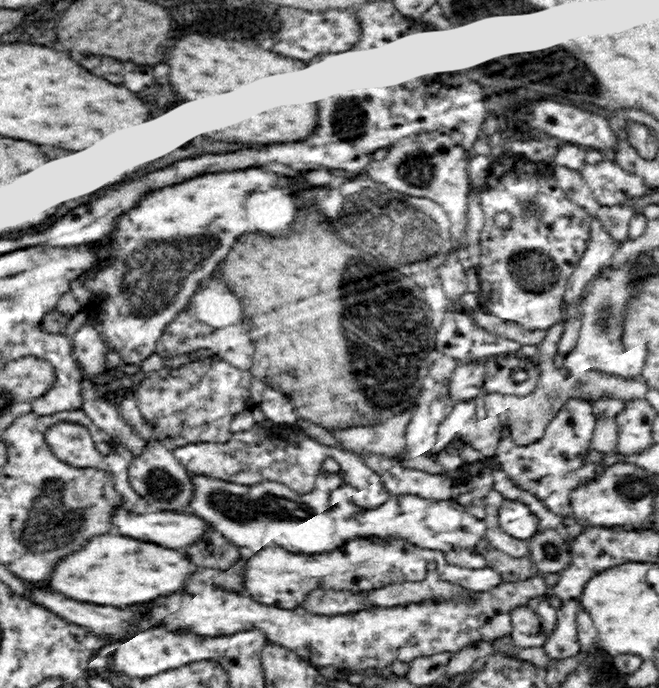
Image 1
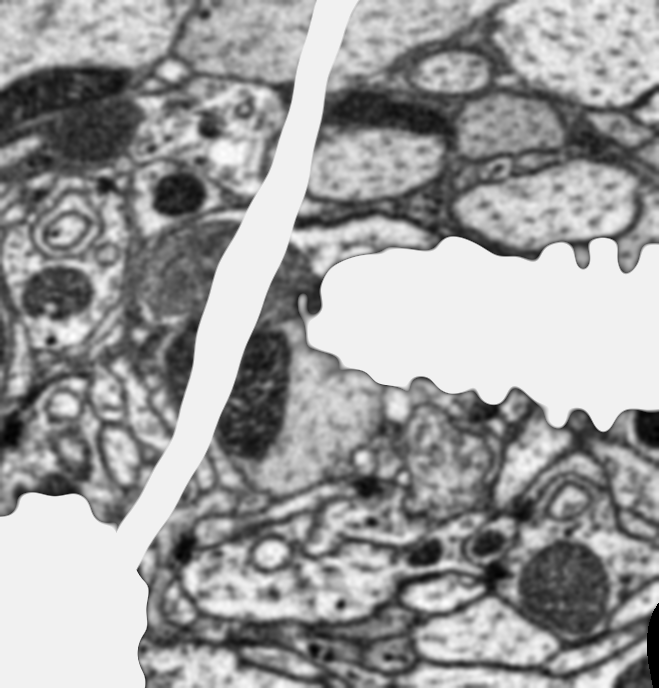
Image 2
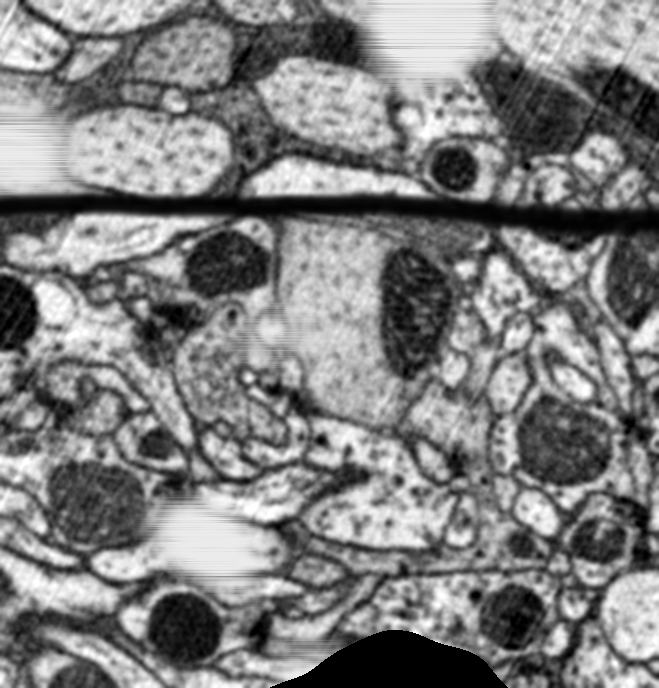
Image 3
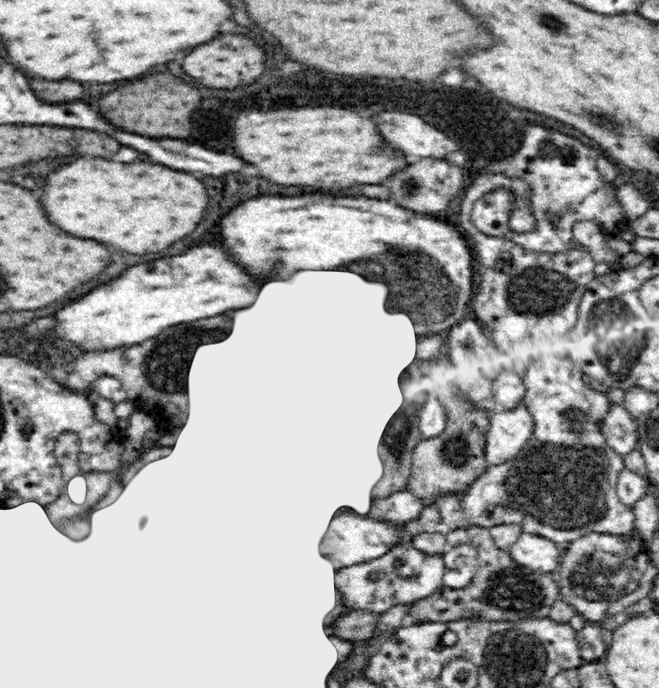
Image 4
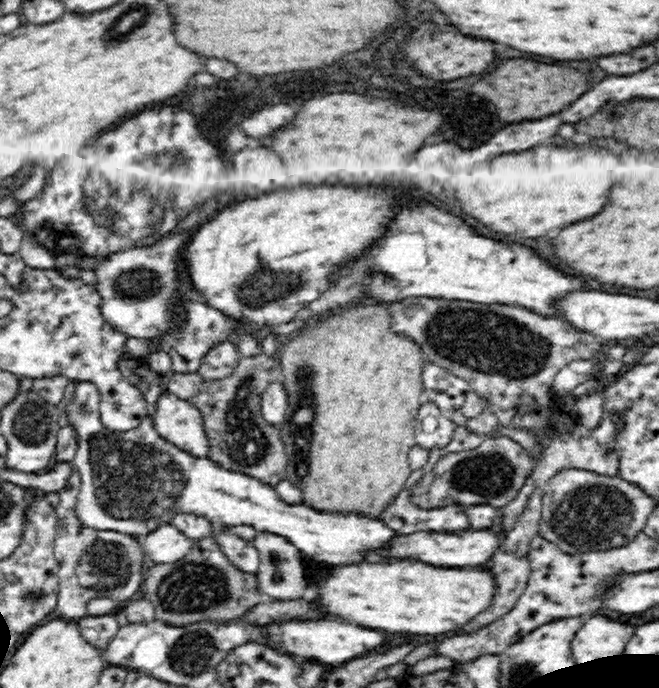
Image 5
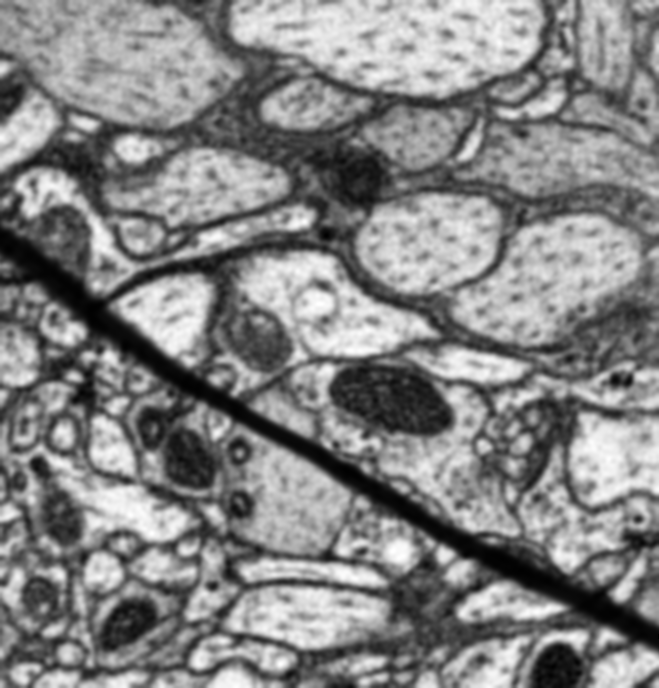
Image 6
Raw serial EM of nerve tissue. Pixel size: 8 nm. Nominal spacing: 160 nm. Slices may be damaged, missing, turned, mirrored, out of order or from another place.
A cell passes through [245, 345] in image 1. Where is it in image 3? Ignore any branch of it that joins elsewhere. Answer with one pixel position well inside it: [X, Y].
[197, 274]

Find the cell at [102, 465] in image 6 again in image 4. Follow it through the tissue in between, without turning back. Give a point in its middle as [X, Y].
[508, 431]

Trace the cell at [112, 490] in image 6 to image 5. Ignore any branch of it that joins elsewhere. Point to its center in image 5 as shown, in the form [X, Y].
[131, 482]

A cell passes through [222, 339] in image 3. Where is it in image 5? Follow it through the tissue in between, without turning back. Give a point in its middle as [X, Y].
[492, 474]

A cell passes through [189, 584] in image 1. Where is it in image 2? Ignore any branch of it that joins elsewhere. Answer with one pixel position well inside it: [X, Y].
[397, 655]

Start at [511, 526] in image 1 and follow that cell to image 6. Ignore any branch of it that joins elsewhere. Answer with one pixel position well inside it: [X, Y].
[101, 572]

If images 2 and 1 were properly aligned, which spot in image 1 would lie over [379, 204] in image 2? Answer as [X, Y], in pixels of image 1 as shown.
[257, 146]

